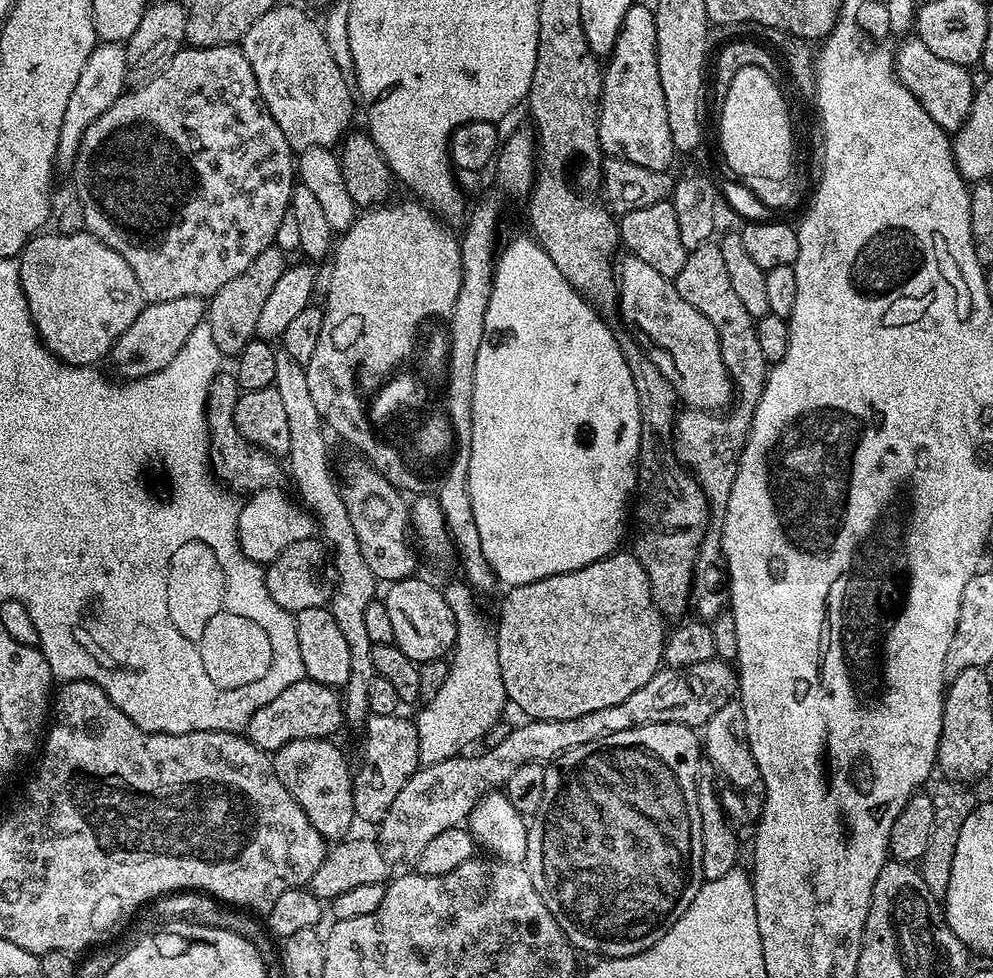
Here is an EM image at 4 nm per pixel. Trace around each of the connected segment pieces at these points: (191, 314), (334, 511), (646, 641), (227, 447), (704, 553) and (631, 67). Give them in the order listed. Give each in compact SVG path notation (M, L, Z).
M199 296L145 303L142 314L134 318L126 334L122 334L122 338L118 338L118 342L112 347L110 361L116 367L115 375L124 380L141 380L143 376L162 370L162 366L168 365L178 355L178 350L182 350L186 338L194 334L194 326L205 323L205 320L206 304Z
M282 350L277 351L276 361L278 366L274 373L274 386L282 397L286 419L290 425L290 450L286 463L292 471L292 480L300 491L299 499L303 507L312 513L319 535L330 553L331 571L332 568L336 571L336 580L334 576L334 587L330 592L330 611L334 614L334 622L338 622L338 630L342 630L342 635L346 637L346 647L350 650L350 678L342 689L344 719L349 725L352 723L360 726L370 715L370 682L374 682L376 677L370 634L366 634L366 606L377 599L378 581L374 574L370 574L366 558L362 558L354 525L350 522L350 514L340 497L337 477L336 480L332 477L332 468L328 465L328 444L324 441L326 425L310 398L310 386L306 383L304 373L305 365L294 362L294 358L290 358L290 354Z
M617 550L611 556L602 558L585 568L573 572L563 572L557 576L547 576L538 582L518 584L507 589L504 601L500 604L500 621L494 624L494 635L498 646L498 666L502 670L504 694L525 712L525 717L534 720L561 720L562 718L578 718L582 714L591 714L594 710L603 710L606 706L618 706L618 702L626 702L638 686L646 686L656 672L661 671L664 664L664 642L666 639L665 617L660 615L652 600L652 587L648 581L642 562L631 552Z
M231 371L217 372L208 391L208 447L212 471L223 487L233 493L253 494L271 488L277 483L280 468L277 457L269 456L261 448L254 447L236 428L234 410L242 389Z
M709 242L689 251L686 266L678 270L674 277L678 294L694 306L706 318L718 334L722 362L734 389L734 403L727 409L728 424L712 424L713 413L699 410L684 410L676 417L674 425L674 455L692 477L700 483L704 497L708 499L708 510L711 523L700 543L696 569L692 575L691 607L701 621L711 622L728 604L728 574L724 567L722 550L722 524L726 506L730 502L730 488L738 474L740 455L746 446L748 431L754 418L754 410L762 398L762 390L768 381L770 365L762 354L762 345L758 343L756 321L746 314L742 302L730 283L730 273L726 271L726 262L722 258L719 243Z
M634 2L630 10L626 10L626 18L622 18L622 30L618 30L618 38L612 47L612 55L607 57L606 67L603 69L604 88L600 91L600 117L598 118L598 138L600 139L600 150L605 157L617 156L626 162L634 162L634 166L646 166L646 170L665 170L669 167L674 149L670 138L670 122L666 122L666 94L662 94L662 78L658 78L658 26L656 25L656 14L651 7L648 8L640 2Z

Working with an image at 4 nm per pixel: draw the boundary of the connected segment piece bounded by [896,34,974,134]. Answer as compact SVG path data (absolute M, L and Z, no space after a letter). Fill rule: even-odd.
M912 34L901 39L896 45L896 76L918 98L918 102L938 122L938 126L949 134L955 134L966 122L972 105L974 83L967 67L954 62L946 62L938 58L938 54L930 54L926 42Z

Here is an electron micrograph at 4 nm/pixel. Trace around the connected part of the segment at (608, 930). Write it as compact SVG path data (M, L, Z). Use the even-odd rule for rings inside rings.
M651 724L650 726L638 726L634 730L622 730L622 734L610 734L610 738L598 738L598 742L586 742L586 746L574 746L574 750L566 750L558 759L547 765L546 794L542 794L542 806L536 812L528 830L528 849L526 850L524 864L530 874L530 882L534 882L534 890L538 890L542 902L546 902L546 910L550 910L550 914L554 914L558 926L566 934L566 938L573 948L581 953L593 952L593 957L596 958L633 956L639 952L650 950L654 946L654 942L658 942L658 938L662 938L662 934L666 934L666 930L670 930L670 926L674 926L674 922L678 922L682 918L682 914L686 914L690 902L694 902L700 885L705 881L702 874L702 818L698 814L698 790L696 789L696 782L700 779L702 771L700 760L702 764L702 740L697 729L687 728L685 724Z

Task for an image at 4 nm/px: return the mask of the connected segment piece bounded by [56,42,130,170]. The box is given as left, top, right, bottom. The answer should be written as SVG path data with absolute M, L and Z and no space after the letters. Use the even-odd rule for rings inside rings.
M97 43L96 49L86 58L86 66L82 66L82 74L78 77L78 83L70 93L70 102L66 106L66 115L62 118L62 134L58 138L58 150L56 151L56 162L61 169L71 169L76 160L78 146L86 134L86 130L114 102L126 91L124 79L130 76L125 49L118 44Z

